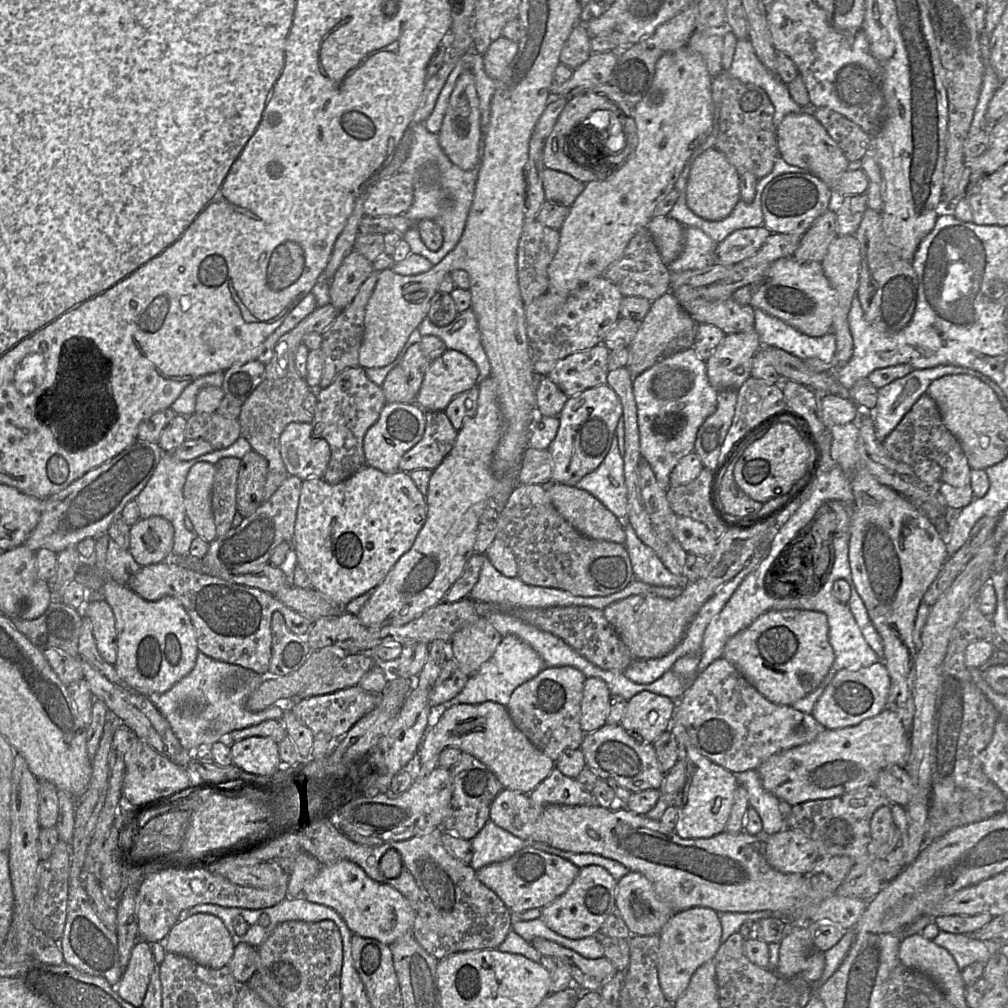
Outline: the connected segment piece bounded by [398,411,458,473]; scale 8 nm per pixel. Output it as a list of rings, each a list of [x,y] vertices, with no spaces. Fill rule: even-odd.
[[[425,411],[426,426],[421,440],[408,450],[401,458],[398,468],[410,473],[417,469],[436,469],[451,451],[458,431],[451,424],[444,411]]]

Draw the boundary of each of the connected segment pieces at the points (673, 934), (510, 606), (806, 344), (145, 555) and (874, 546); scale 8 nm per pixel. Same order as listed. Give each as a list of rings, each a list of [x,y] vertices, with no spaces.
[[[693,907],[674,913],[659,936],[657,956],[659,983],[668,1004],[674,1005],[687,989],[694,972],[707,961],[714,959],[722,944],[719,913],[706,907]]]
[[[486,554],[484,555],[485,557],[481,567],[479,579],[472,588],[468,598],[474,601],[482,601],[489,604],[498,605],[500,608],[503,608],[503,610],[513,611],[522,608],[548,608],[556,606],[588,606],[603,610],[608,605],[632,595],[652,594],[662,598],[674,599],[679,597],[683,592],[683,586],[678,586],[679,588],[675,590],[667,590],[635,579],[634,581],[632,580],[623,590],[608,596],[577,596],[565,590],[526,584],[518,576],[515,578],[506,577],[491,564]]]
[[[754,308],[755,330],[763,347],[782,349],[802,360],[818,358],[833,363],[836,336],[833,332],[811,337],[760,308]]]
[[[161,516],[139,518],[130,527],[129,551],[142,567],[169,560],[174,544],[174,527]]]
[[[847,423],[830,429],[833,440],[831,457],[849,476],[854,503],[849,526],[849,563],[852,579],[862,598],[868,615],[880,635],[884,646],[883,662],[890,676],[890,689],[886,708],[894,711],[910,734],[914,716],[914,683],[917,650],[913,630],[919,605],[930,585],[948,559],[946,537],[909,500],[890,487],[878,482],[863,465],[857,450],[858,425]]]

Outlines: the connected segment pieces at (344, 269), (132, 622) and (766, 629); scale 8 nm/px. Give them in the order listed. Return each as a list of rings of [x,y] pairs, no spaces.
[[[356,250],[343,259],[329,285],[330,303],[344,310],[356,296],[359,287],[373,272],[373,263]]]
[[[107,533],[95,538],[92,564],[103,580],[101,592],[116,620],[117,659],[114,667],[129,689],[146,696],[165,693],[195,666],[199,653],[195,629],[178,599],[166,596],[157,601],[148,601],[127,585],[107,577],[106,553],[109,540]]]
[[[799,609],[762,614],[728,640],[723,657],[766,699],[788,706],[815,690],[835,660],[829,642],[827,616],[822,612]]]

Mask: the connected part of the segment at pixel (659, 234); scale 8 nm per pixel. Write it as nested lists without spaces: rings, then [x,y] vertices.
[[[668,215],[656,216],[649,221],[647,229],[663,262],[669,266],[683,251],[685,242],[683,225]]]

